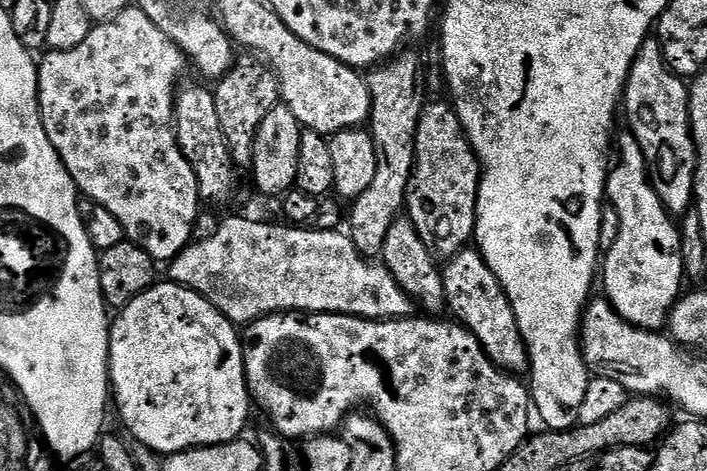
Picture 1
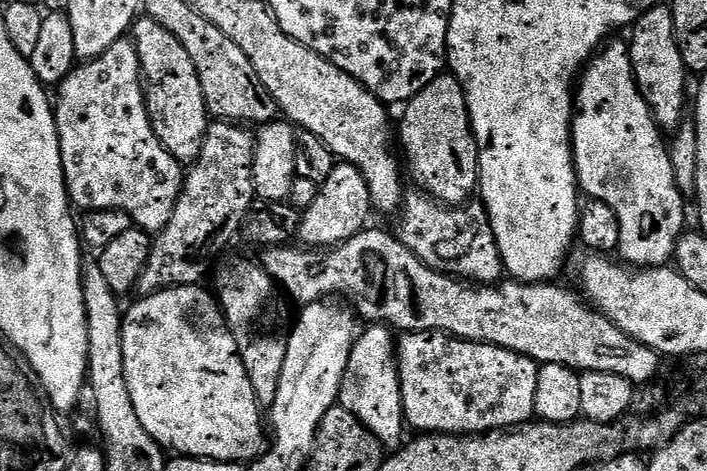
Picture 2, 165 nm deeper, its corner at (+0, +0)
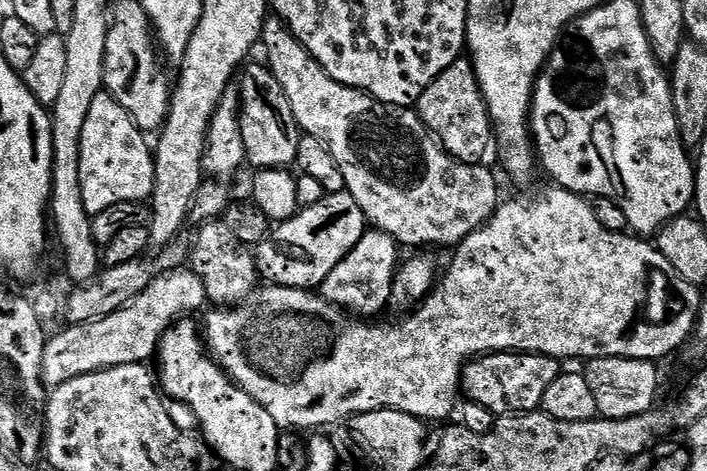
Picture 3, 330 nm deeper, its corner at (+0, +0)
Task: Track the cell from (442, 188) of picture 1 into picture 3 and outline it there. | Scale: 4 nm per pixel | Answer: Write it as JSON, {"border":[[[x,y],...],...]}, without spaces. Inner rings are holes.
{"border":[[[461,58],[450,66],[446,66],[446,70],[442,70],[442,74],[438,74],[438,78],[434,78],[434,82],[430,82],[430,86],[426,86],[418,105],[418,111],[421,122],[436,135],[436,139],[439,140],[443,148],[463,164],[475,164],[483,161],[488,147],[490,149],[493,147],[492,119],[488,117],[488,107],[484,101],[484,95],[480,92],[480,83],[471,59]]]}

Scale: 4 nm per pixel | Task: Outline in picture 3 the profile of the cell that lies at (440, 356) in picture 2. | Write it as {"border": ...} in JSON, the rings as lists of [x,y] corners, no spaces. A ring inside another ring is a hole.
{"border":[[[489,352],[487,356],[478,356],[469,360],[462,369],[462,388],[468,391],[468,396],[480,408],[493,412],[493,417],[503,418],[521,412],[535,412],[544,403],[546,390],[554,383],[554,378],[562,374],[561,361],[552,356],[533,356],[518,352]]]}

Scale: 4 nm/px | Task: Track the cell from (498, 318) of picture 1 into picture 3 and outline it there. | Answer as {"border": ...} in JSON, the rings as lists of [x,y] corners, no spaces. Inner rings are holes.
{"border":[[[270,16],[264,21],[262,48],[268,51],[268,60],[266,59],[267,67],[271,68],[274,78],[278,78],[278,82],[290,102],[290,110],[294,110],[297,129],[305,136],[318,138],[318,142],[322,142],[326,146],[326,150],[330,150],[334,162],[338,162],[338,170],[342,170],[342,178],[344,179],[346,191],[352,195],[354,202],[358,202],[358,206],[362,206],[362,214],[365,221],[375,231],[390,234],[396,239],[397,245],[403,246],[405,249],[408,247],[416,248],[412,250],[424,250],[427,249],[424,248],[427,244],[441,244],[442,247],[449,247],[448,249],[451,249],[453,246],[463,242],[471,232],[477,232],[482,225],[487,224],[489,218],[500,207],[502,203],[500,188],[496,185],[496,176],[490,169],[483,168],[485,165],[480,162],[463,164],[462,161],[452,157],[443,148],[439,140],[436,139],[436,135],[421,122],[419,111],[412,108],[395,108],[393,104],[378,104],[374,97],[366,95],[365,92],[360,92],[357,88],[348,88],[345,84],[340,84],[336,80],[332,80],[330,74],[326,74],[326,70],[322,70],[319,62],[292,37],[291,32],[288,31],[287,26],[280,17]]]}

